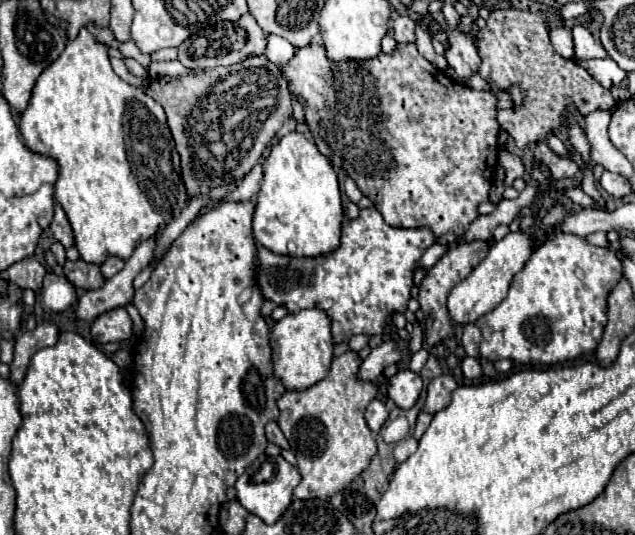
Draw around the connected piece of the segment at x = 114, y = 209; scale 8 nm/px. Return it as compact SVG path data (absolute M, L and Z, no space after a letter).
M81 30L79 36L75 40L69 40L63 54L49 66L43 70L43 74L37 78L35 82L35 88L33 88L33 96L29 100L29 106L27 110L21 114L21 124L19 124L19 130L23 134L23 142L25 146L35 152L35 154L41 154L41 156L47 156L47 158L53 158L57 162L57 170L59 170L59 176L57 176L57 182L55 182L55 200L63 206L65 214L67 214L67 220L73 228L73 238L75 238L75 248L79 250L81 254L81 260L89 262L89 264L97 264L101 266L107 258L111 256L117 256L121 260L129 260L129 256L133 254L133 250L137 248L137 244L141 240L149 240L153 238L165 224L167 220L173 220L181 214L181 210L187 206L187 200L189 200L189 194L185 192L185 182L179 178L181 176L181 160L177 156L177 148L175 148L175 142L173 142L173 136L169 132L169 126L167 126L167 120L165 120L165 112L163 108L153 100L149 98L141 88L135 88L127 82L123 82L111 68L109 64L109 56L107 56L107 46L105 44L99 44L95 40L95 36L89 32L89 30Z

